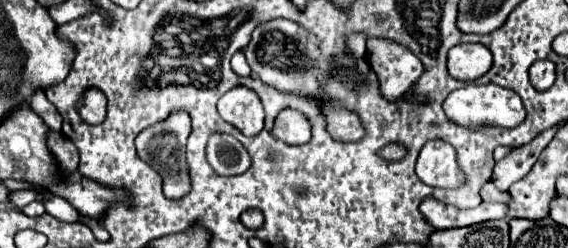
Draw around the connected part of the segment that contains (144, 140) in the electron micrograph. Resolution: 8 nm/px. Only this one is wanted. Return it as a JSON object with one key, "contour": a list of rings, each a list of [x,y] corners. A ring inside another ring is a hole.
{"contour":[[[175,111],[159,125],[151,125],[145,131],[141,131],[137,137],[137,155],[163,177],[163,187],[165,187],[163,193],[169,199],[181,199],[185,193],[189,193],[191,179],[189,179],[189,167],[185,159],[185,143],[189,133],[191,133],[189,115],[185,111]],[[175,157],[183,157],[183,159],[175,159]]]}

